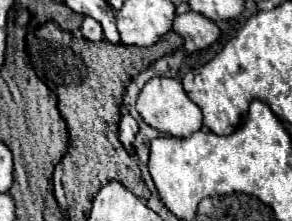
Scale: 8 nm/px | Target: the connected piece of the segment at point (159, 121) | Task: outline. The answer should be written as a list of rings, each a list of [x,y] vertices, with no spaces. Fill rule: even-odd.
[[[152,78],[140,92],[136,108],[144,122],[156,128],[162,134],[170,134],[174,138],[188,138],[202,128],[202,112],[200,108],[186,96],[182,82],[176,78]]]

